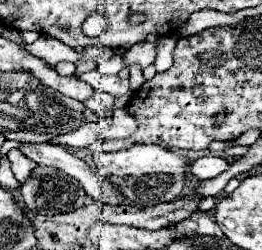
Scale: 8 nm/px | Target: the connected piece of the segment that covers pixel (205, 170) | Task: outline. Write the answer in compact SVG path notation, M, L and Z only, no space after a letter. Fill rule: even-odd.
M205 153L201 159L197 159L197 161L193 161L191 165L189 165L189 173L195 177L195 179L213 179L213 177L217 177L219 173L223 173L225 169L227 169L227 161L225 159L221 159L221 157L215 157L215 155L209 155L209 153Z

